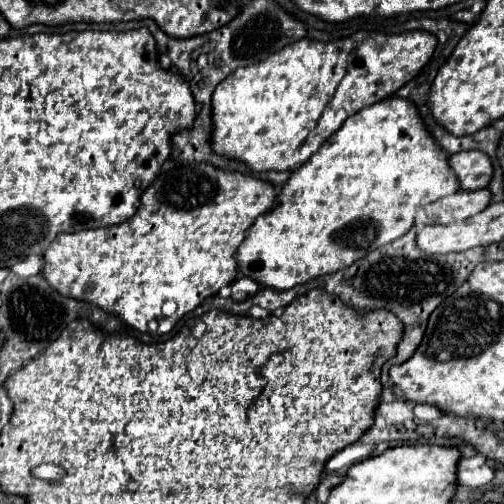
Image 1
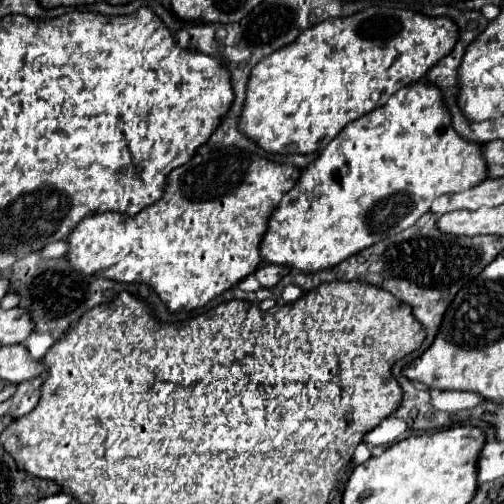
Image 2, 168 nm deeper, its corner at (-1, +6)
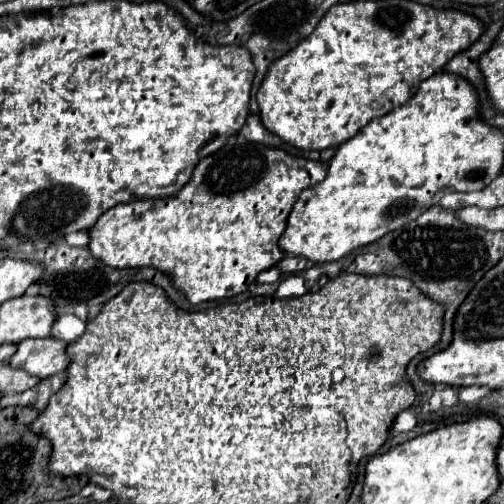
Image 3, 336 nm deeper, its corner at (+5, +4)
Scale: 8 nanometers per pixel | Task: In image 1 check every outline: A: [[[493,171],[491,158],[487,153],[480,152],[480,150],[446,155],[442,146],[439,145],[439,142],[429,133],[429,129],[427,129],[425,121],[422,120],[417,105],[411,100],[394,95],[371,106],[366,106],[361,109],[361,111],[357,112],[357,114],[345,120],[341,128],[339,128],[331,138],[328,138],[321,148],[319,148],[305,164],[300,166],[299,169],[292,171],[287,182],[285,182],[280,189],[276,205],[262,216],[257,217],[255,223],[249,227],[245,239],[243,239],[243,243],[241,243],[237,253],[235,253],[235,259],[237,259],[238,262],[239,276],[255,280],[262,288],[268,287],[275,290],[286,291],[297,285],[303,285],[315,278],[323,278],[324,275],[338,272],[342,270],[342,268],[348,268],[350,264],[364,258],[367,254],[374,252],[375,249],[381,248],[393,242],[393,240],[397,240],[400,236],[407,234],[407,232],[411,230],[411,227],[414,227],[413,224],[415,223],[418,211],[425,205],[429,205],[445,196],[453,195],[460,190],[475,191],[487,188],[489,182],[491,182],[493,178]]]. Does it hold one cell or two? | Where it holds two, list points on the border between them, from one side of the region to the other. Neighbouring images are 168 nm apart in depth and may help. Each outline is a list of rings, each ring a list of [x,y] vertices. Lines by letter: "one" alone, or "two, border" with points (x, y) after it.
A: two, border (450, 155), (448, 161), (456, 175), (460, 189)

